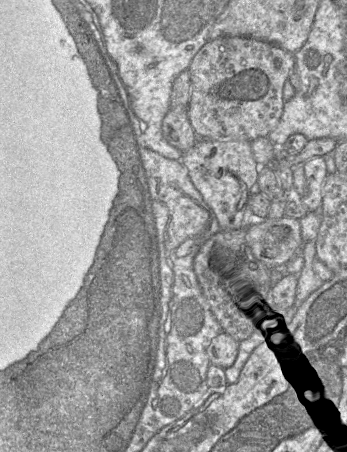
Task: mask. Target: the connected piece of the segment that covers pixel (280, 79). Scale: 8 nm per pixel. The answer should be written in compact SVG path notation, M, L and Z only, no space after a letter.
M224 36L209 40L188 68L191 94L186 110L198 139L253 141L268 136L283 113L283 86L294 66L294 53L261 39Z

